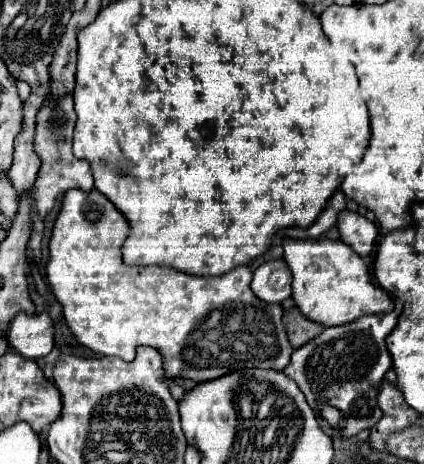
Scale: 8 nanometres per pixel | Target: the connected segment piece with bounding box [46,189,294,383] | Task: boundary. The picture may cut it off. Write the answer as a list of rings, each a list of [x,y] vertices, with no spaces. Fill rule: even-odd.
[[[70,189],[64,195],[60,215],[52,231],[46,279],[54,297],[62,305],[62,313],[70,331],[82,345],[94,353],[114,355],[124,361],[132,361],[132,349],[138,345],[156,347],[164,355],[164,369],[170,377],[186,377],[196,383],[216,379],[242,367],[282,371],[288,365],[294,349],[288,343],[288,335],[284,333],[282,307],[266,305],[254,297],[250,289],[252,269],[248,265],[240,265],[214,277],[198,277],[164,267],[128,267],[122,261],[122,245],[124,239],[128,239],[128,231],[128,219],[124,219],[116,205],[100,191],[92,189],[90,193],[84,193],[80,189]]]

